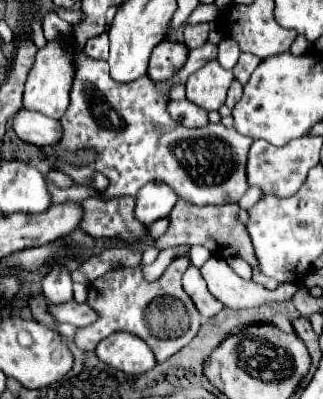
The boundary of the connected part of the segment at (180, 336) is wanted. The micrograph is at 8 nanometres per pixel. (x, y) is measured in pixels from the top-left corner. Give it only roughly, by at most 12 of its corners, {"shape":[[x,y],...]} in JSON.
{"shape":[[175,259],[155,283],[141,267],[89,285],[99,321],[75,343],[95,351],[117,331],[141,337],[159,363],[201,327]]}

